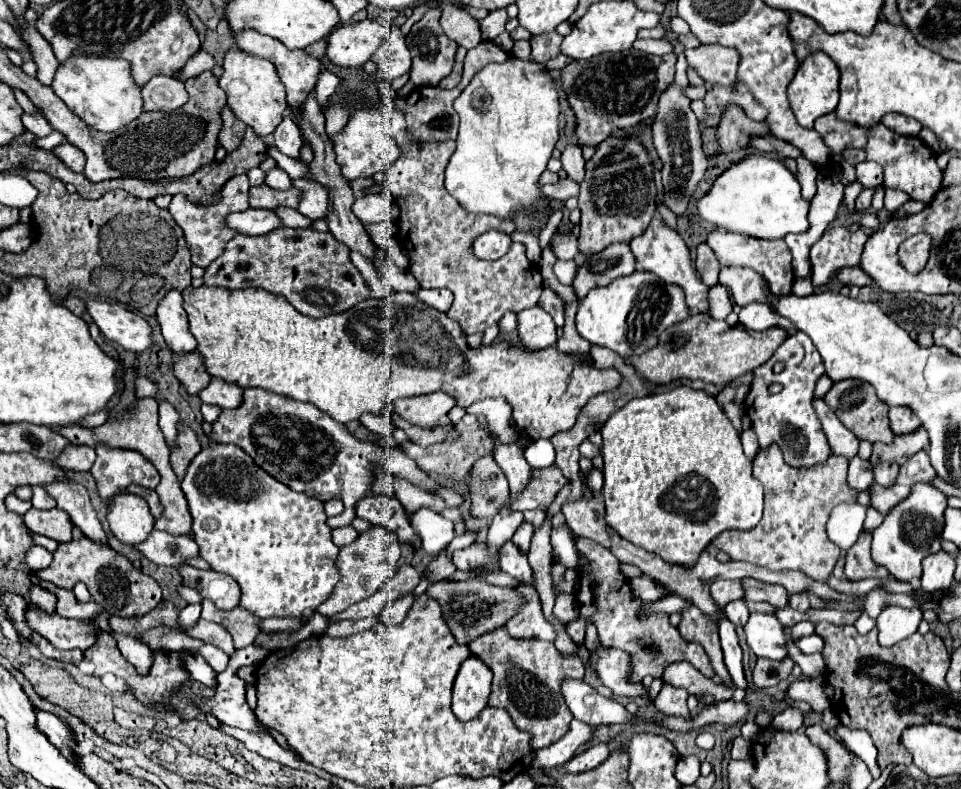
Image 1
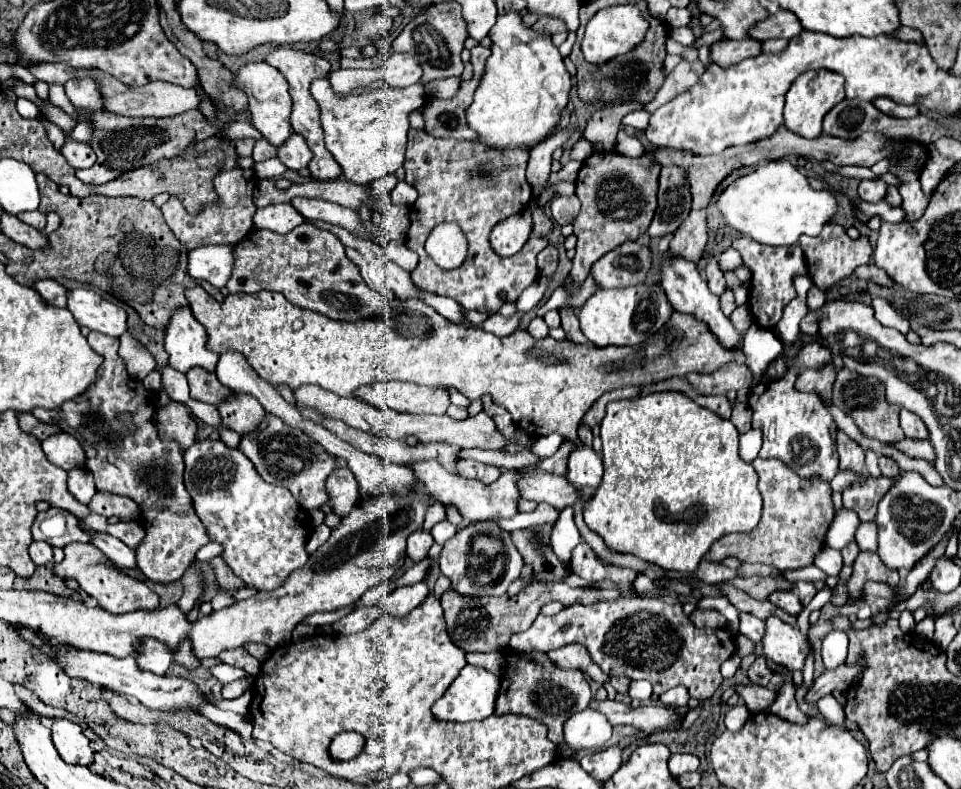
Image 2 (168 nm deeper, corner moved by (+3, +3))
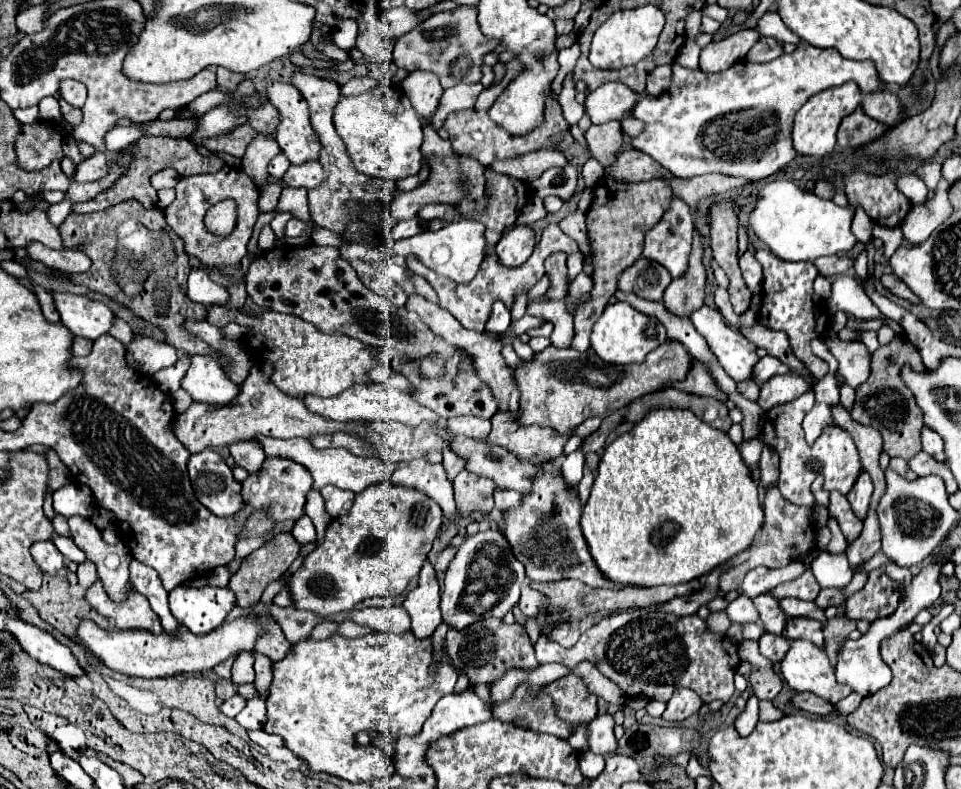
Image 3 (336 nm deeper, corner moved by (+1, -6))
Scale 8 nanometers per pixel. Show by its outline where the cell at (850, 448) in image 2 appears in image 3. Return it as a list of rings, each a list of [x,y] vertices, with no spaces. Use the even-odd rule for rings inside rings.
[[[859,470],[859,476],[857,476],[851,492],[847,494],[847,500],[851,502],[851,506],[859,514],[859,518],[865,518],[871,492],[873,492],[873,484],[871,484],[871,478],[869,478],[867,470]]]

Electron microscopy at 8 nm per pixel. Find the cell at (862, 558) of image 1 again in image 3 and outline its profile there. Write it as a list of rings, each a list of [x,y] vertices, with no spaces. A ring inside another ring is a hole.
[[[883,568],[871,570],[865,586],[847,598],[845,614],[849,620],[877,620],[895,612],[903,586],[889,578]]]

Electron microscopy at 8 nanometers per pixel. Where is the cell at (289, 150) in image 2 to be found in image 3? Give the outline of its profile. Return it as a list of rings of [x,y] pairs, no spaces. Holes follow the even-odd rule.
[[[303,162],[303,164],[291,164],[289,170],[283,176],[287,186],[303,186],[303,188],[315,188],[319,182],[323,182],[323,168],[319,162]]]

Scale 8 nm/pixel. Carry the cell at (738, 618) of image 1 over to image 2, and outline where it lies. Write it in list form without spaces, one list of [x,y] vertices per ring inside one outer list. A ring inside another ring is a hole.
[[[741,613],[739,617],[741,617],[741,633],[745,637],[749,637],[751,641],[759,643],[761,637],[765,635],[765,623],[761,619],[749,615],[749,613]]]

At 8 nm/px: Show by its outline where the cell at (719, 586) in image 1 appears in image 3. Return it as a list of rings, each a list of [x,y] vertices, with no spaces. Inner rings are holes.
[[[781,598],[779,608],[791,618],[793,616],[807,616],[807,618],[815,618],[819,622],[825,622],[823,610],[819,606],[815,606],[813,602],[805,602],[805,600],[799,600],[799,598]]]

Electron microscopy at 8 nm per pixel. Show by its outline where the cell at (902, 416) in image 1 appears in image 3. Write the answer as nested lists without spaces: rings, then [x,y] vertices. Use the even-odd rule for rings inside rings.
[[[927,426],[921,430],[921,446],[923,446],[923,452],[931,454],[933,458],[937,458],[937,460],[945,460],[945,454],[943,454],[943,440],[941,440],[941,436],[939,436],[935,430],[927,428]]]

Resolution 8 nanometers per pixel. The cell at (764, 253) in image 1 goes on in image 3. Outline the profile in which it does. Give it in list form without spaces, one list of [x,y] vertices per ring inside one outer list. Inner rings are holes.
[[[757,250],[755,258],[763,266],[763,300],[757,314],[757,322],[769,330],[785,332],[789,336],[789,344],[795,356],[807,364],[815,378],[823,378],[827,374],[827,362],[817,358],[809,348],[811,338],[819,338],[827,330],[829,322],[827,306],[823,306],[823,300],[813,290],[817,268],[811,262],[779,260],[769,250]]]

